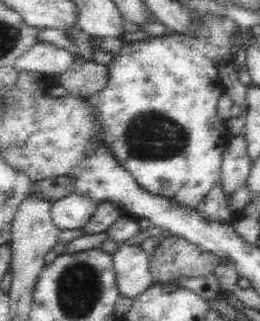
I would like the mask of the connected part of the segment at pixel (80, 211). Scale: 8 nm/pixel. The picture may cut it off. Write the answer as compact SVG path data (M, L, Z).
M73 192L51 204L51 219L60 231L82 229L92 218L97 206L87 196Z

